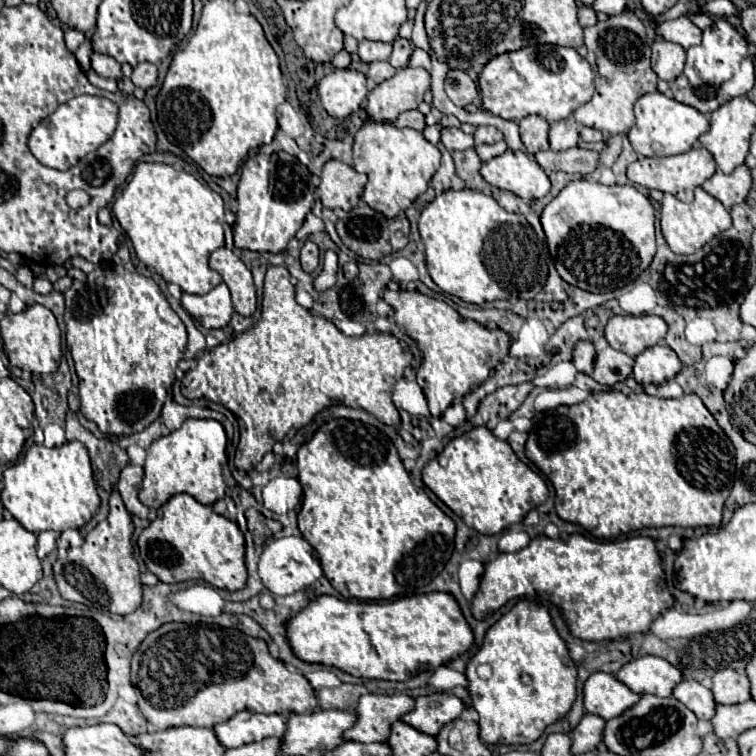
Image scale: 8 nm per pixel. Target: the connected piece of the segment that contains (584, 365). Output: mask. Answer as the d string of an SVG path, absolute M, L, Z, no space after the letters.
M580 342L580 344L576 344L572 362L574 362L574 366L578 368L578 372L592 374L594 358L596 358L596 350L594 350L594 344L592 344L592 342Z

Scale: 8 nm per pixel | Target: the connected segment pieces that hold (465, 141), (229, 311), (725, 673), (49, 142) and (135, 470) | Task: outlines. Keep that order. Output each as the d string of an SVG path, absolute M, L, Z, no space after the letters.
M442 128L440 140L448 150L468 150L474 146L474 138L464 134L460 128Z
M218 284L204 296L184 292L180 304L204 328L224 328L234 314L234 306L226 284Z
M724 668L712 676L710 692L718 704L738 704L750 698L748 678L744 672Z
M76 96L60 104L54 114L50 114L46 120L40 122L38 128L34 128L28 146L44 166L68 170L76 166L80 158L100 148L100 144L104 144L112 136L112 132L116 130L116 120L118 120L116 104L94 100L94 96Z
M128 464L122 472L120 472L120 480L118 480L118 492L128 508L130 514L146 518L148 516L148 508L138 500L138 490L140 484L144 480L144 468L142 466L134 466Z

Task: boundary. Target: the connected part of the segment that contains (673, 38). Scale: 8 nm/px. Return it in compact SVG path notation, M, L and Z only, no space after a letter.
M680 16L676 20L666 20L666 22L658 22L658 34L674 44L680 44L682 48L690 48L700 44L702 40L702 30L688 18L688 16Z

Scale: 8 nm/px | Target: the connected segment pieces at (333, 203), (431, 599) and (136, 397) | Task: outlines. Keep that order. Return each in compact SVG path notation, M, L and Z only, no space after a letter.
M330 160L322 170L322 184L318 186L318 196L326 208L340 208L348 212L358 204L364 192L364 184L364 174L358 174L352 166L344 162Z
M446 592L416 594L388 602L350 602L320 596L284 622L286 640L296 658L334 666L360 678L410 680L416 672L444 666L472 648L474 636L454 596Z
M112 262L110 264L96 266L96 270L88 274L88 280L86 282L74 280L72 288L64 292L64 298L66 298L66 310L64 310L66 344L68 344L70 352L72 352L74 366L76 366L76 374L80 378L78 394L80 394L80 404L82 404L82 412L84 412L86 420L92 420L100 428L100 432L110 434L110 436L130 436L130 434L142 432L146 426L150 426L154 420L158 420L158 416L162 412L162 406L166 402L166 396L168 396L168 388L174 384L174 370L178 368L178 362L182 360L182 354L186 350L186 328L184 328L182 320L170 308L166 296L160 292L158 284L152 278L146 278L146 276L142 276L138 272L130 272L122 264L112 264Z

